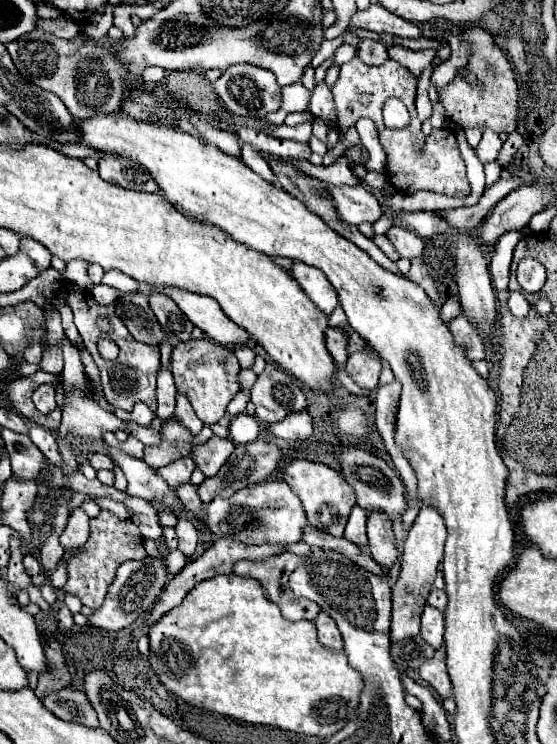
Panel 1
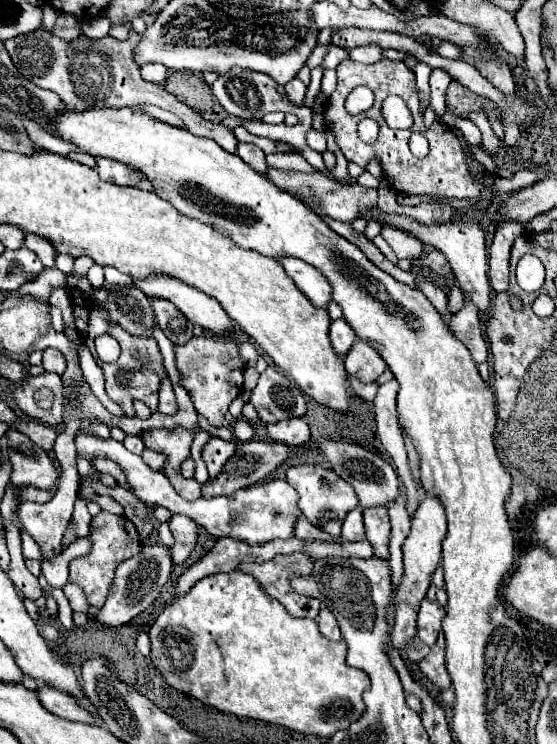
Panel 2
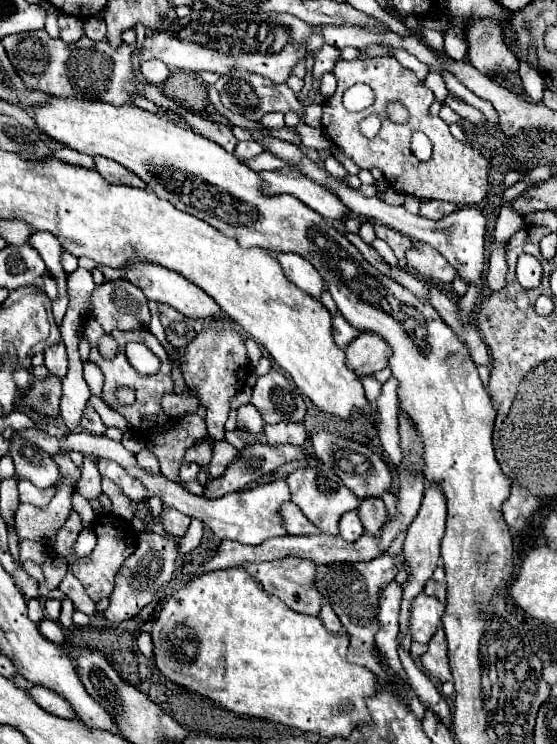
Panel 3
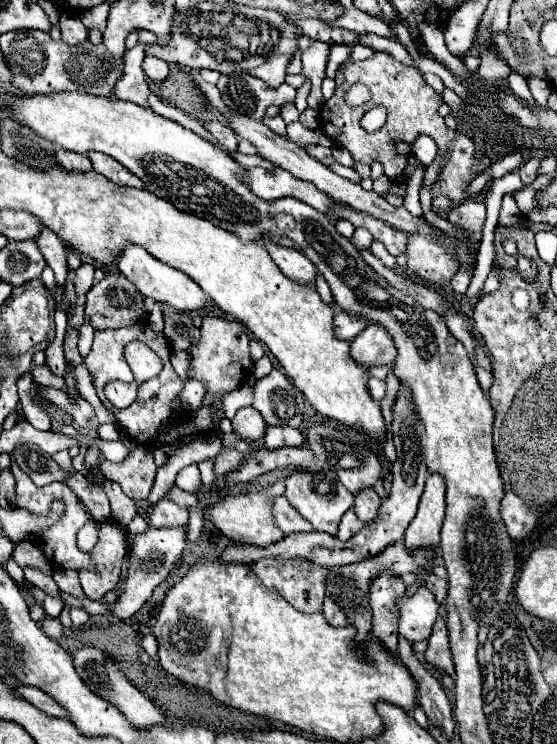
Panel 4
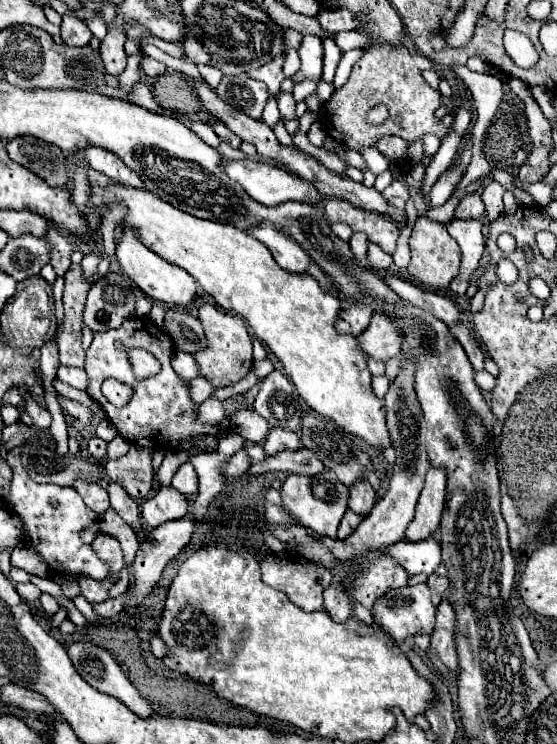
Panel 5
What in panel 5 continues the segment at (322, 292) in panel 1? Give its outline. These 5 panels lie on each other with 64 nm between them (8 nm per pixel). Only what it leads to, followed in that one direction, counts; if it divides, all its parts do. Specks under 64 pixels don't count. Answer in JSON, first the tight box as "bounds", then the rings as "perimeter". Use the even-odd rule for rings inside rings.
{"bounds":[250,224,310,274],"perimeter":[[[272,224],[256,226],[252,228],[250,234],[272,252],[278,266],[284,268],[286,272],[292,272],[292,274],[308,272],[308,266],[310,266],[308,254],[292,238],[286,238],[286,234],[278,232]]]}

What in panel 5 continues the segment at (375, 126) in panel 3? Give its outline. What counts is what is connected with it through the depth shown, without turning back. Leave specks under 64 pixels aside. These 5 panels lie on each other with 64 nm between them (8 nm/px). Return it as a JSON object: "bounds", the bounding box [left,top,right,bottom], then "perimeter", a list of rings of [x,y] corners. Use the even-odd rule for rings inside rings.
{"bounds":[366,104,388,124],"perimeter":[[[378,104],[378,106],[374,106],[374,108],[368,112],[366,122],[368,122],[368,124],[382,124],[386,118],[388,118],[388,108],[386,108],[384,104]]]}

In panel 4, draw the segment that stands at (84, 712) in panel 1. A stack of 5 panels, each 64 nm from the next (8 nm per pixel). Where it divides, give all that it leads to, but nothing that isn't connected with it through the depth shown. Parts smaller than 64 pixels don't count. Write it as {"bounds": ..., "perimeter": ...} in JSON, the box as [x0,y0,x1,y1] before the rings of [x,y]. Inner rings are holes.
{"bounds":[16,686,68,718],"perimeter":[[[20,686],[20,688],[16,688],[16,692],[18,692],[20,696],[24,696],[28,702],[32,702],[36,708],[44,710],[46,714],[56,716],[56,718],[68,718],[68,712],[66,712],[58,702],[54,702],[52,696],[48,696],[48,694],[46,694],[44,690],[40,690],[40,688]]]}

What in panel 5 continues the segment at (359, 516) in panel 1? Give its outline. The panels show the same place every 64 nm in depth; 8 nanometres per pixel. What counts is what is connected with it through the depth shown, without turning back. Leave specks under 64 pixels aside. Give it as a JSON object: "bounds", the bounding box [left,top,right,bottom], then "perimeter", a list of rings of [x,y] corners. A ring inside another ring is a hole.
{"bounds":[338,510,362,540],"perimeter":[[[346,510],[344,518],[342,518],[342,522],[340,522],[340,528],[338,528],[338,538],[340,538],[340,540],[348,538],[348,536],[356,530],[356,526],[358,526],[360,522],[362,522],[362,516],[354,514],[352,510]]]}

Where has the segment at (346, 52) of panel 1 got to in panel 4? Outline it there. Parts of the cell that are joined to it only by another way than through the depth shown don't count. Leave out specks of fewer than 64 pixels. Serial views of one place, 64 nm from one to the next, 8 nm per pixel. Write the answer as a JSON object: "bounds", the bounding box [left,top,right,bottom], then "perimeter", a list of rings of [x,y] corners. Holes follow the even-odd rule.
{"bounds":[302,42,330,102],"perimeter":[[[312,42],[308,50],[302,52],[302,66],[304,66],[304,76],[312,80],[312,92],[308,96],[308,102],[324,102],[324,96],[320,92],[320,84],[326,76],[326,64],[328,64],[328,54],[330,46],[322,42]]]}

